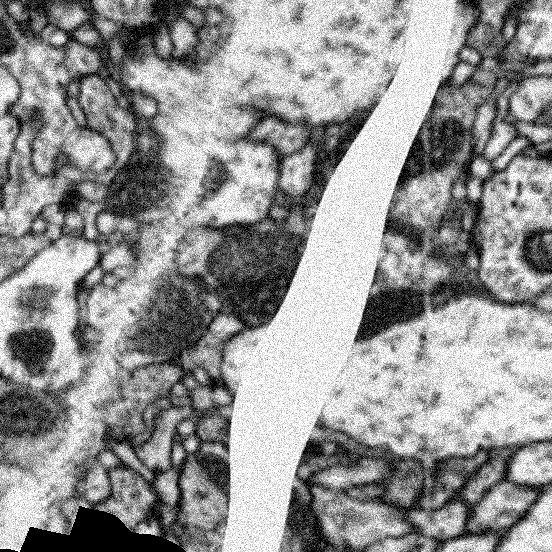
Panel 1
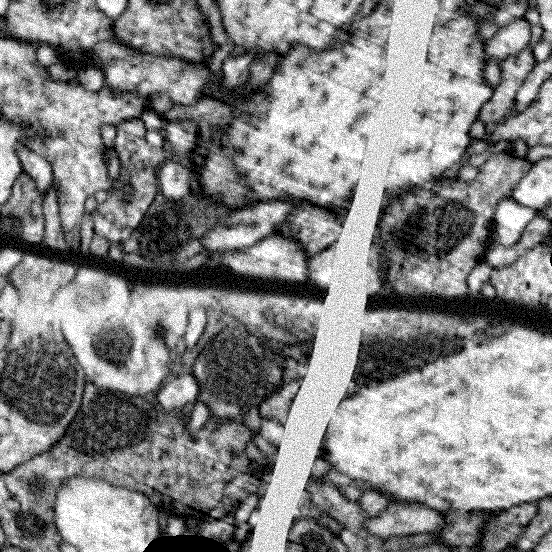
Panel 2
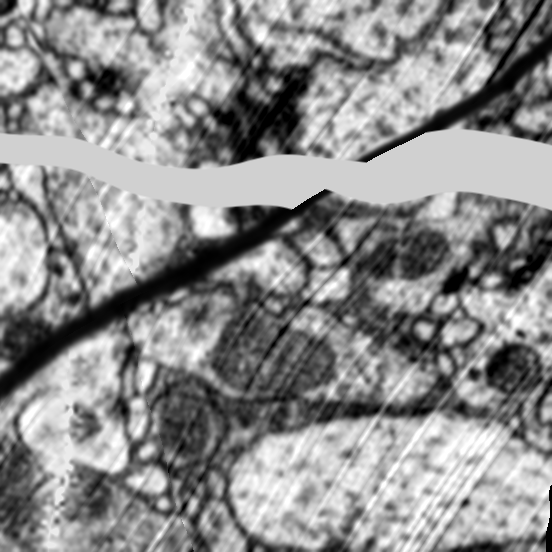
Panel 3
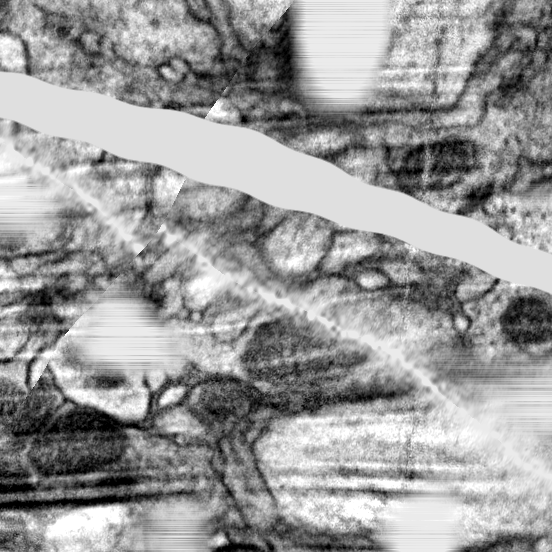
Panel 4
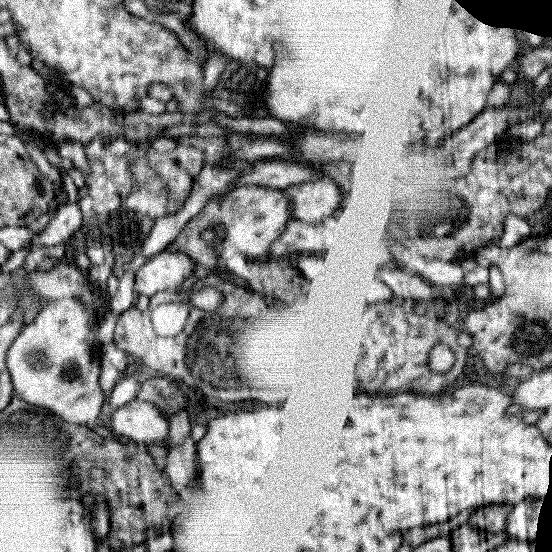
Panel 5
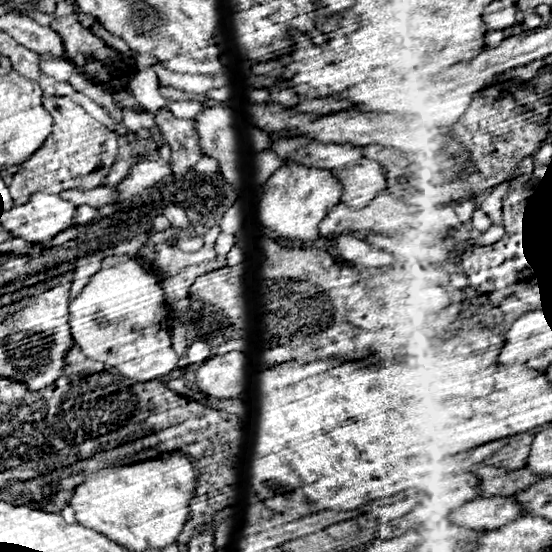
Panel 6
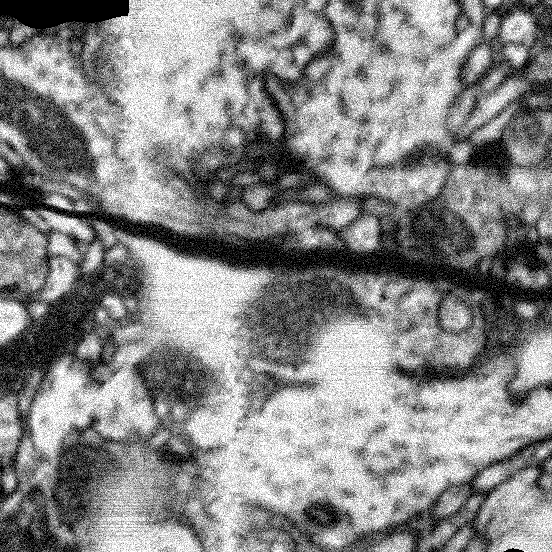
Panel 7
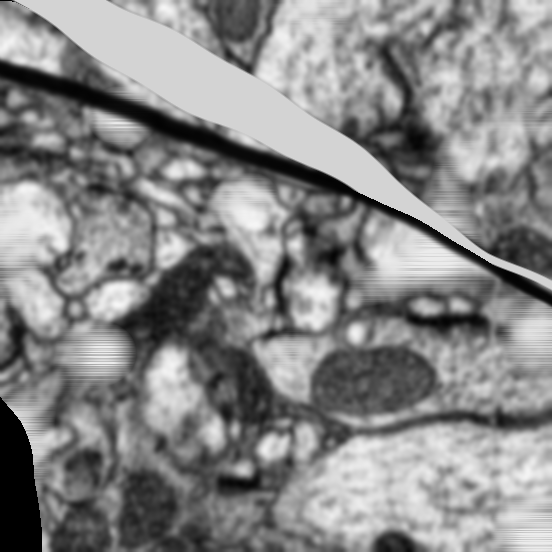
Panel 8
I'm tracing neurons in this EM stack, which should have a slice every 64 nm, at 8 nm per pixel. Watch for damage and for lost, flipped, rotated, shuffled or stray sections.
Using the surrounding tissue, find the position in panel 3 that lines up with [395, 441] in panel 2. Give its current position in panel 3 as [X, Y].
[308, 493]

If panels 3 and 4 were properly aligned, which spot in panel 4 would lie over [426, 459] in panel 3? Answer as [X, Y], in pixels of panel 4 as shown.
[456, 449]

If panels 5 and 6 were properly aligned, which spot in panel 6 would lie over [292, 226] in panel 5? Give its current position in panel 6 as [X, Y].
[335, 211]

